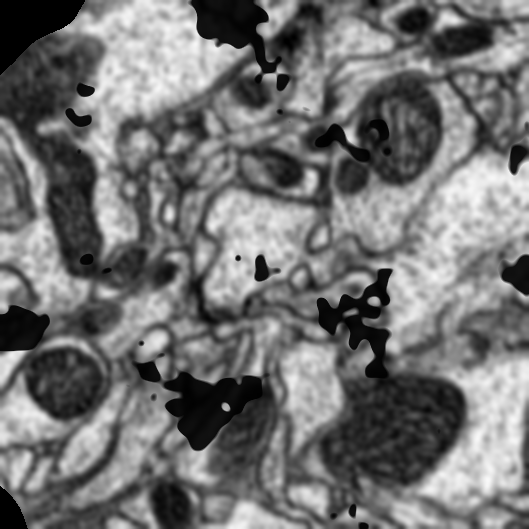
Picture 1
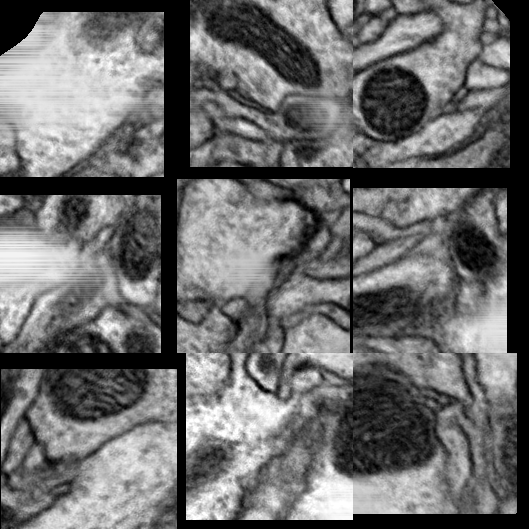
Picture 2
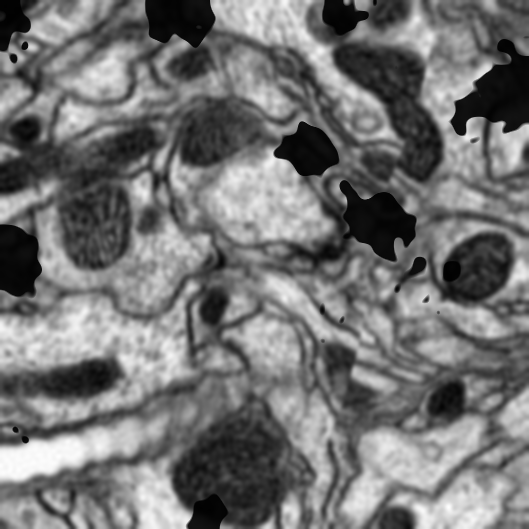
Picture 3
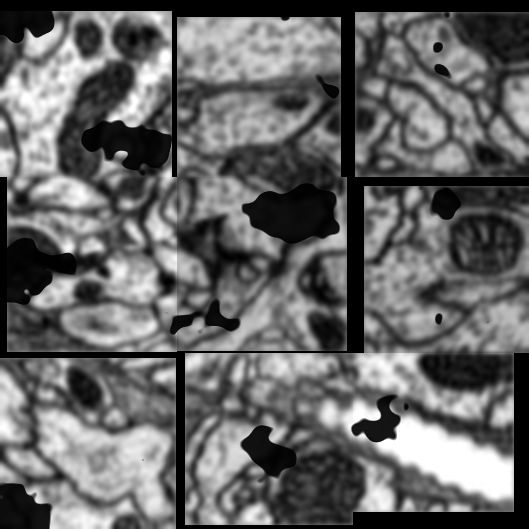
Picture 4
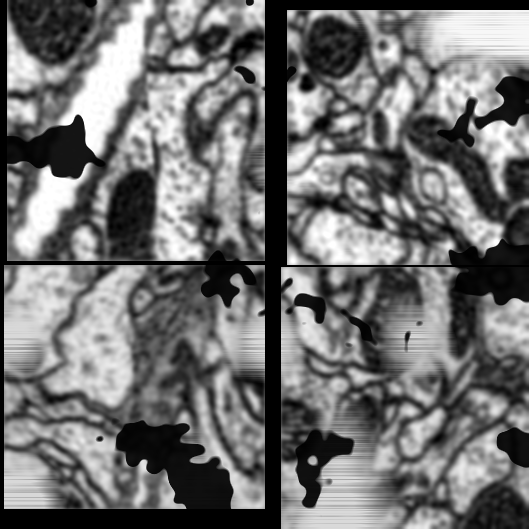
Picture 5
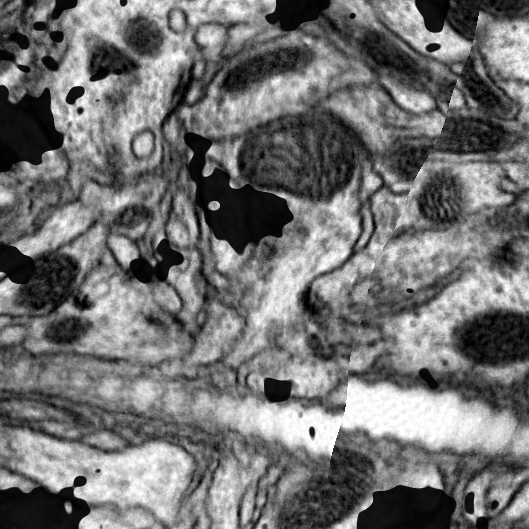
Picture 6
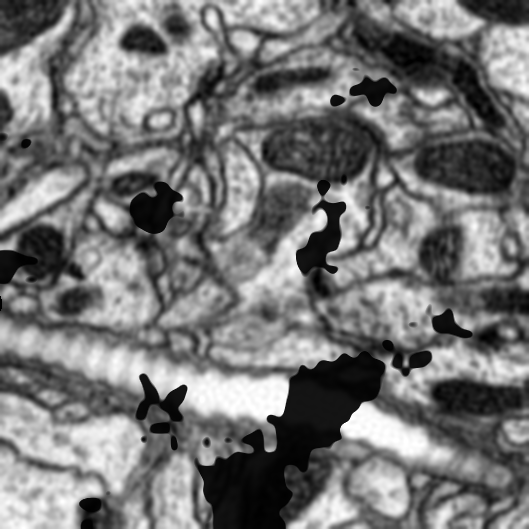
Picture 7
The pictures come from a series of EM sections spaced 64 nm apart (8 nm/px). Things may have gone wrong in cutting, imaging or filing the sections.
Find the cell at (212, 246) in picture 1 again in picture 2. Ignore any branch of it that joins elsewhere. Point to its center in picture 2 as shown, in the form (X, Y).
(261, 189)

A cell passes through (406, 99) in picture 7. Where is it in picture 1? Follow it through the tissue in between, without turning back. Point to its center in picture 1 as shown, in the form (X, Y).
(255, 96)

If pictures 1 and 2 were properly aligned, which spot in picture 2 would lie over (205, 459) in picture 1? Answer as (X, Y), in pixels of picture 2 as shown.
(425, 275)

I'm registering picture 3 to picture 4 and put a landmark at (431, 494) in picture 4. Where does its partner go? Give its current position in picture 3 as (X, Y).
(91, 480)

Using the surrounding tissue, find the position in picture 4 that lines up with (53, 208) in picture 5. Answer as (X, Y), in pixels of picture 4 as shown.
(474, 460)

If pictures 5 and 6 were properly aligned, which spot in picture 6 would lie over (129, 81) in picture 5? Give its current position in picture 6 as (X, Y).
(363, 389)

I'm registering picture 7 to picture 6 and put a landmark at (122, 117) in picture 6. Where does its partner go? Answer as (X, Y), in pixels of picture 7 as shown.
(142, 93)

